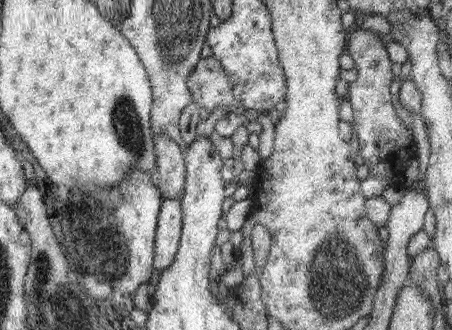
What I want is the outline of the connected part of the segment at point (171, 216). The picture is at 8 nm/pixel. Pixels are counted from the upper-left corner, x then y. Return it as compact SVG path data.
M164 200L161 206L160 220L157 228L157 256L155 266L162 273L176 261L176 250L180 240L180 224L184 224L184 215L180 208L180 200Z

